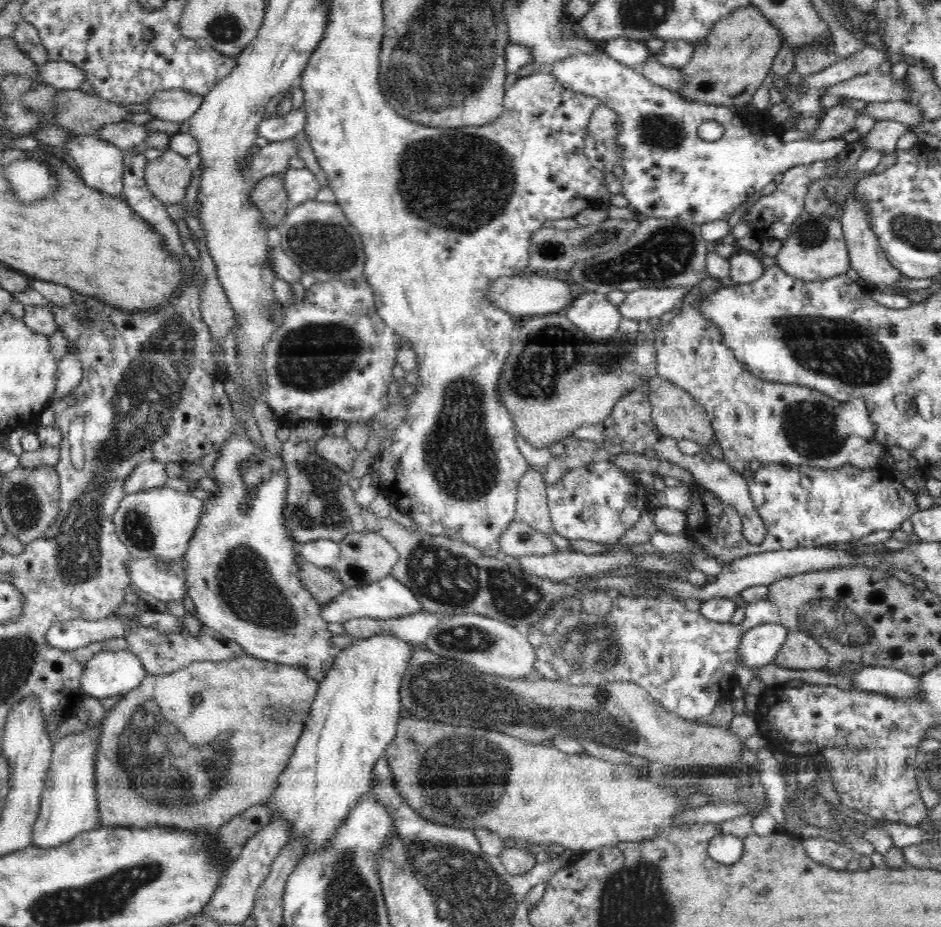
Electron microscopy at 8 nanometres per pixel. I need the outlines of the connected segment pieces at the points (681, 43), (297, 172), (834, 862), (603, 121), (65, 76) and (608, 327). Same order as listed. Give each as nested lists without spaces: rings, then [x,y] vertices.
[[[650,38],[644,42],[649,49],[650,55],[664,66],[681,70],[692,58],[696,46],[687,40],[662,40]]]
[[[305,166],[302,169],[288,167],[283,171],[288,201],[294,205],[315,201],[321,186],[316,181],[316,176]]]
[[[825,834],[817,838],[802,839],[801,844],[809,858],[836,871],[846,871],[848,862],[857,857],[846,844],[832,841],[832,837]]]
[[[600,103],[590,115],[585,138],[585,155],[594,170],[612,172],[618,166],[616,136],[620,132],[618,113]]]
[[[49,61],[39,69],[39,80],[58,90],[78,89],[86,81],[85,72],[76,65]]]
[[[582,292],[565,308],[564,314],[579,330],[595,342],[604,342],[618,330],[622,315],[619,305],[612,304],[605,294]]]

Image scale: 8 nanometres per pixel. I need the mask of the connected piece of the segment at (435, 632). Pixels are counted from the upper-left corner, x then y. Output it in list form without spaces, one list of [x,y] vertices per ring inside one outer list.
[[[476,613],[440,619],[421,647],[443,657],[473,664],[481,672],[502,678],[528,678],[529,673],[535,672],[533,664],[537,660],[536,649],[530,645],[523,630]]]

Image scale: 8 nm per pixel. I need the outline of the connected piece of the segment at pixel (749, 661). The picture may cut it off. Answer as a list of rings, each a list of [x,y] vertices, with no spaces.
[[[780,622],[750,628],[742,634],[736,648],[738,664],[752,670],[771,665],[788,634],[789,629]]]

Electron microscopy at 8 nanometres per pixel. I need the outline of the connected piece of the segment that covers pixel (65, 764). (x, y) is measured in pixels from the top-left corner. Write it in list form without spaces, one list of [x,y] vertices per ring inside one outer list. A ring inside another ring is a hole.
[[[98,726],[80,733],[69,733],[54,740],[52,758],[46,773],[46,786],[42,791],[41,807],[32,830],[31,844],[35,847],[55,847],[82,832],[102,828],[98,797],[96,797],[96,775],[94,760],[98,750]]]

